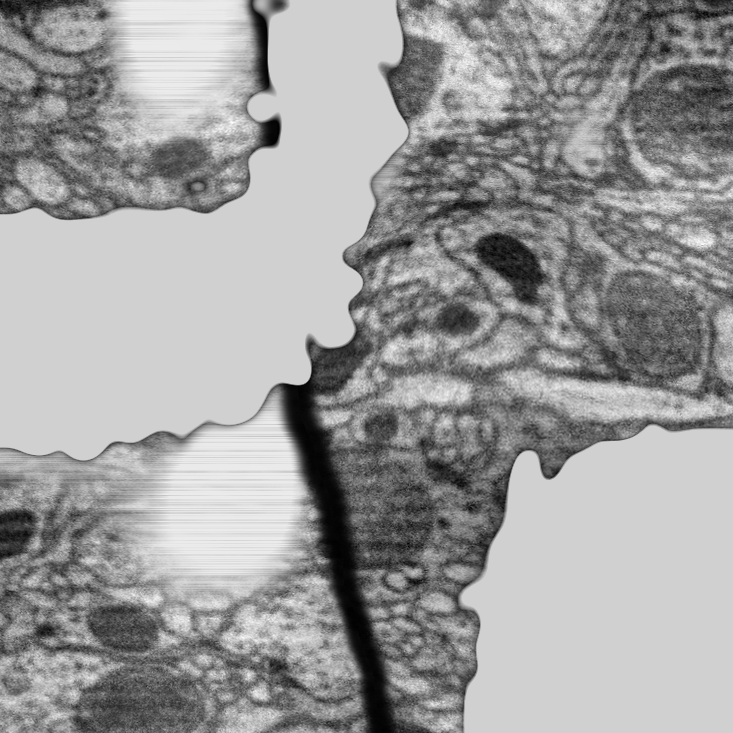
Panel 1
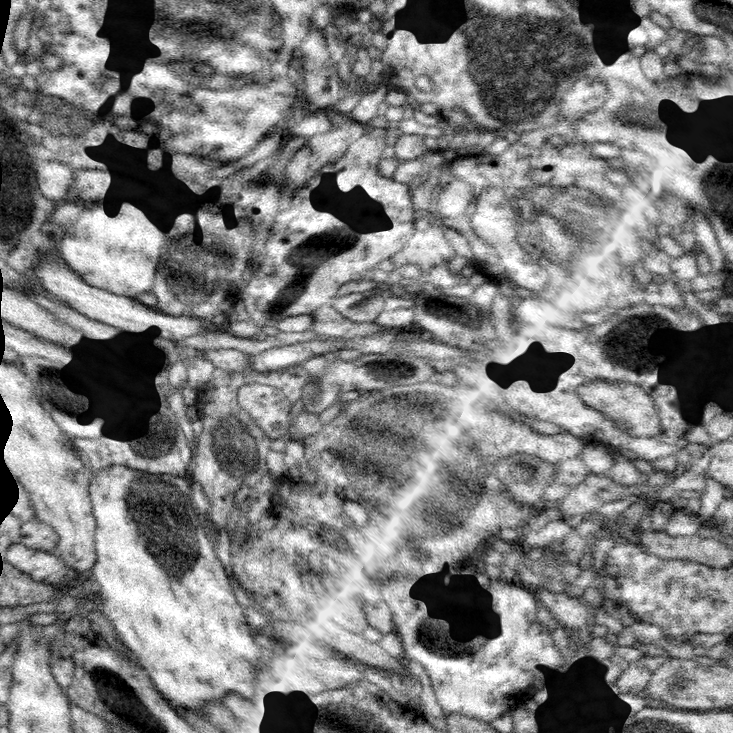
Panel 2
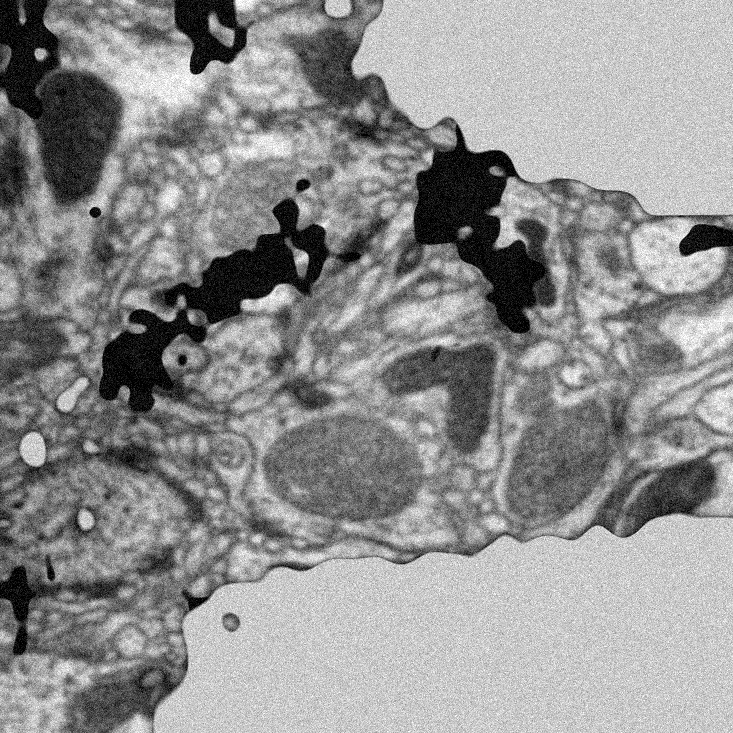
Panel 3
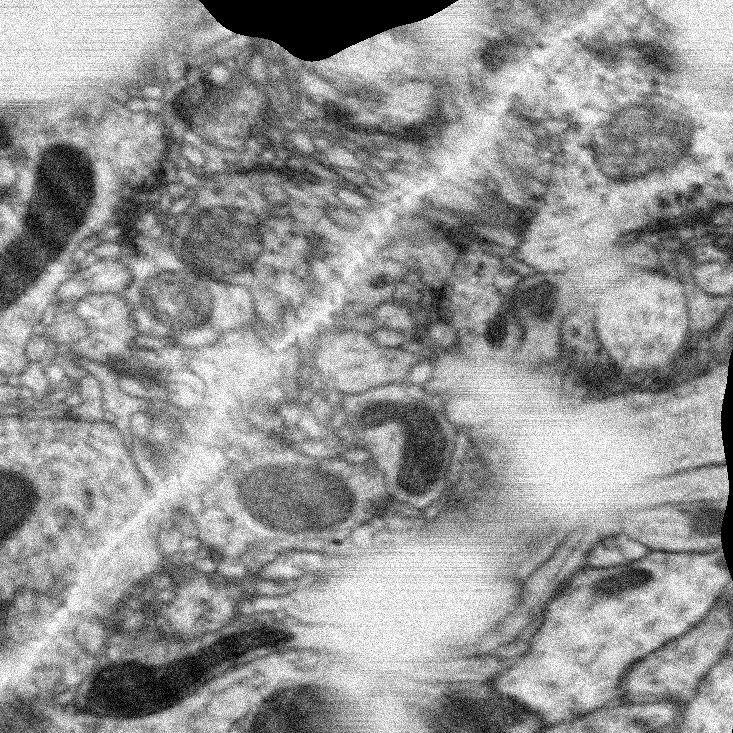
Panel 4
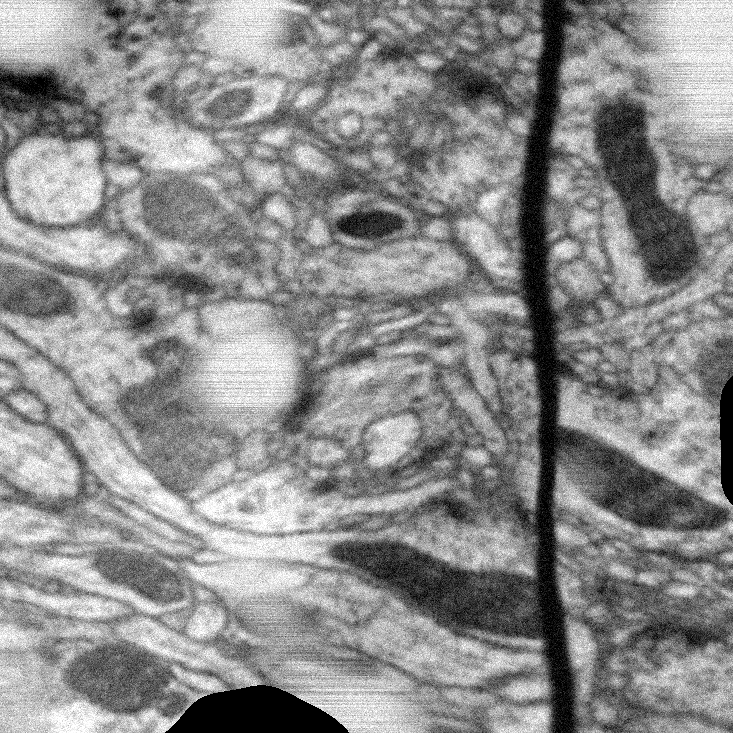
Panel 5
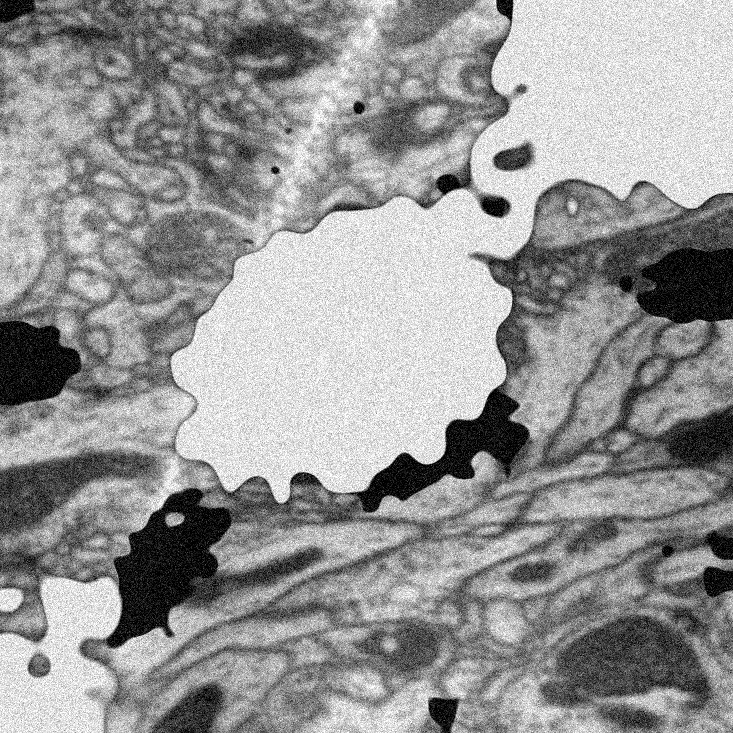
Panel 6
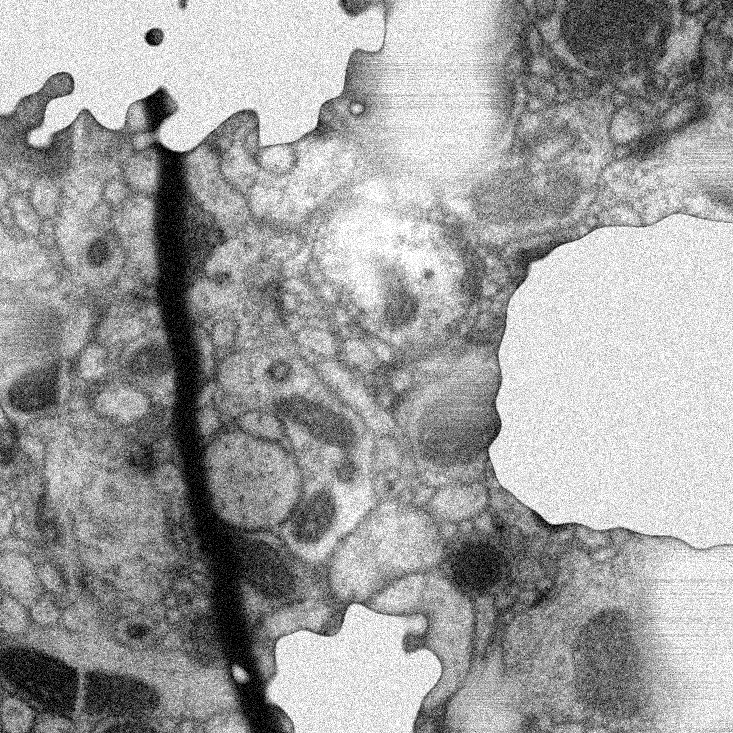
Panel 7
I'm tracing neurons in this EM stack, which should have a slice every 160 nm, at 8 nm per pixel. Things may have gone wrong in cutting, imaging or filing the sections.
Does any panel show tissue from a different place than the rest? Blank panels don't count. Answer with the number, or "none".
7

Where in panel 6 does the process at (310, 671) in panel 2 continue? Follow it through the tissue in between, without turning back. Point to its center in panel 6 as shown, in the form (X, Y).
(505, 623)

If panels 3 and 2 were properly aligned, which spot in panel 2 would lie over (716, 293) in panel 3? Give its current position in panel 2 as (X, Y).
(83, 277)

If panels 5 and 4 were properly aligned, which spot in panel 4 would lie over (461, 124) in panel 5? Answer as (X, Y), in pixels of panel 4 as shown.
(245, 225)

